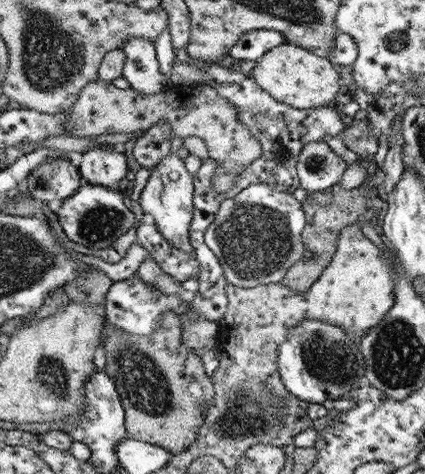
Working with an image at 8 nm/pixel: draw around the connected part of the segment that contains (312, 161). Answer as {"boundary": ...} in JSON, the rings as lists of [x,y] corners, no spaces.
{"boundary":[[[324,141],[305,144],[298,154],[296,166],[301,188],[308,193],[340,184],[348,170],[346,161]]]}

